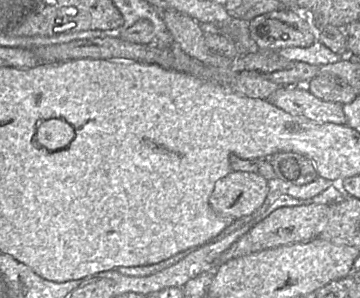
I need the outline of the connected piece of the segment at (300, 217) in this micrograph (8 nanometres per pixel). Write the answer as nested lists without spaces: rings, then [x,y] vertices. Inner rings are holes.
[[[309,204],[276,209],[224,251],[217,260],[217,267],[235,258],[318,237],[330,218],[330,208],[331,204]]]

